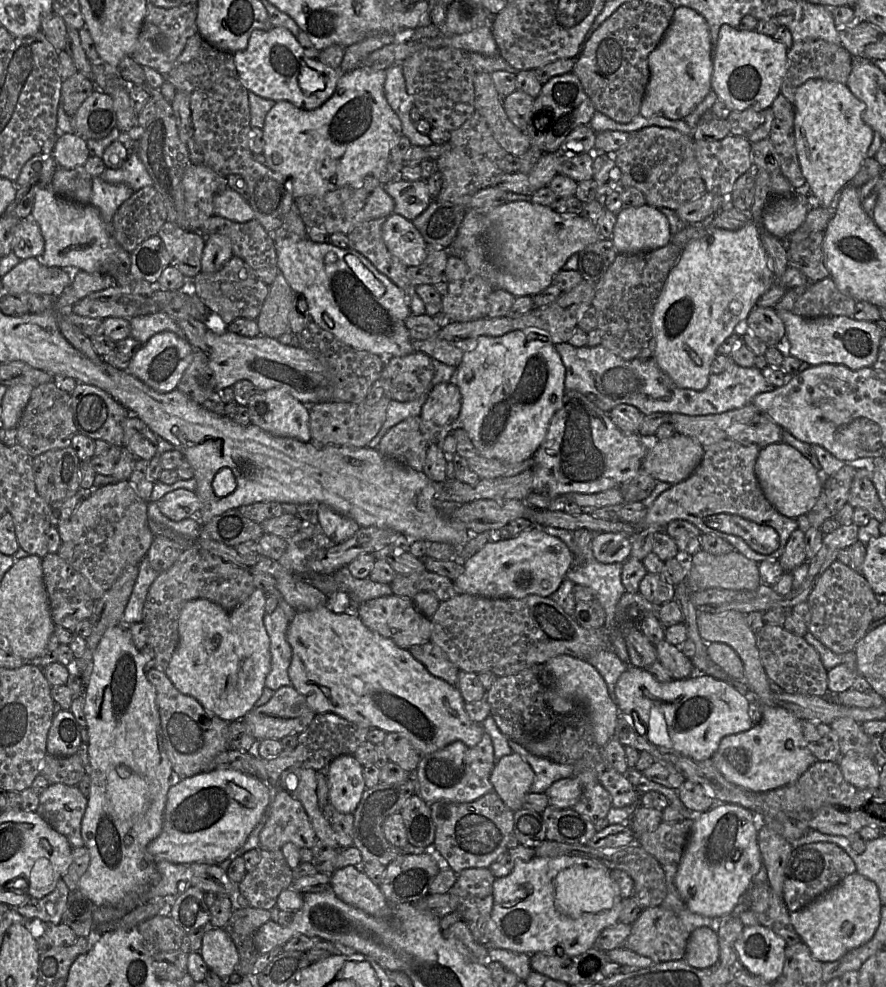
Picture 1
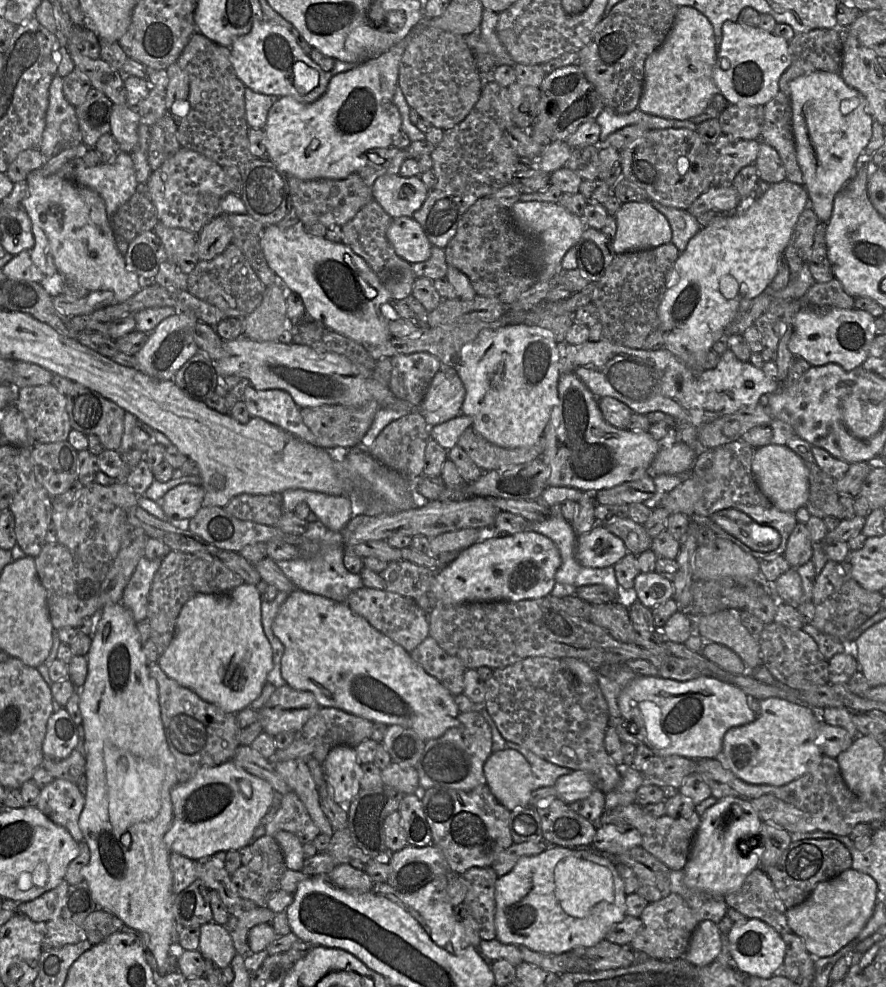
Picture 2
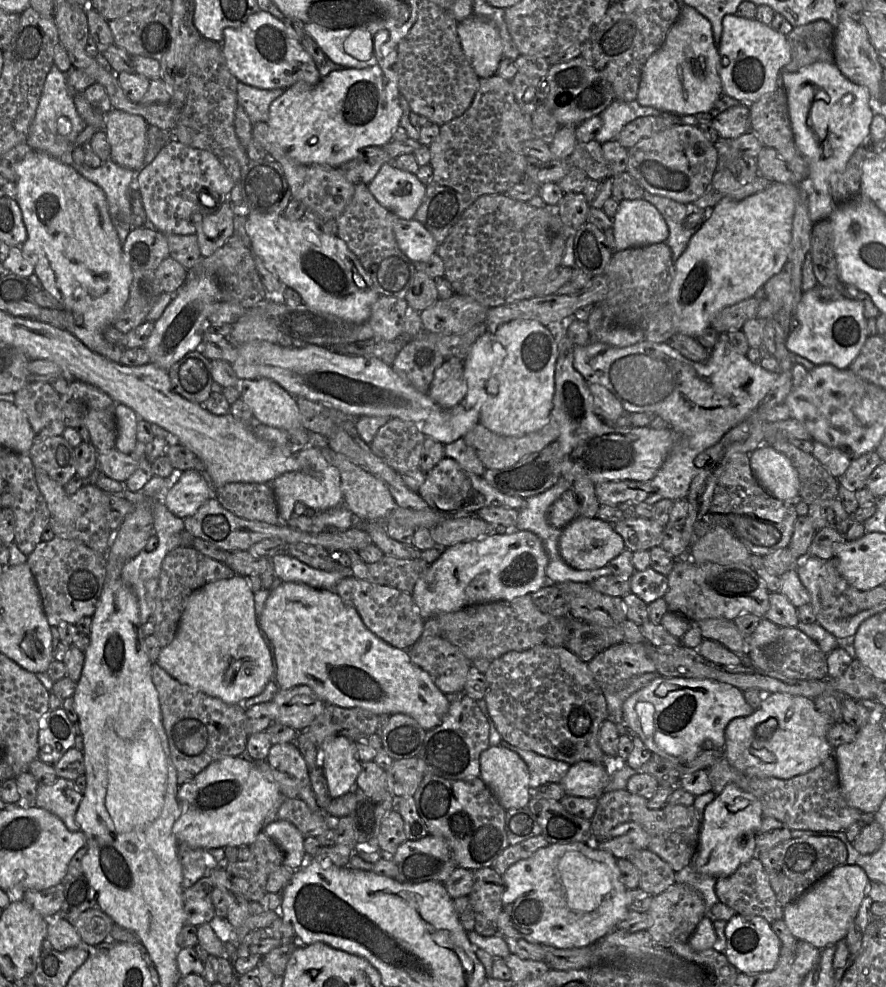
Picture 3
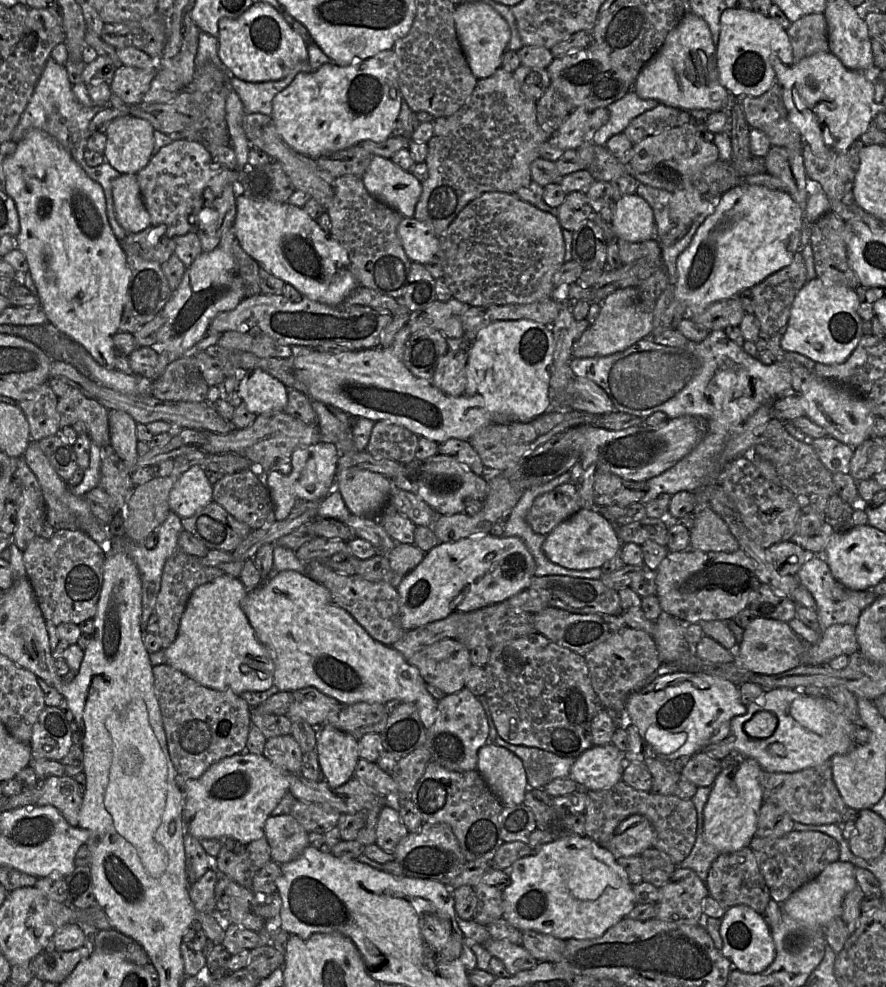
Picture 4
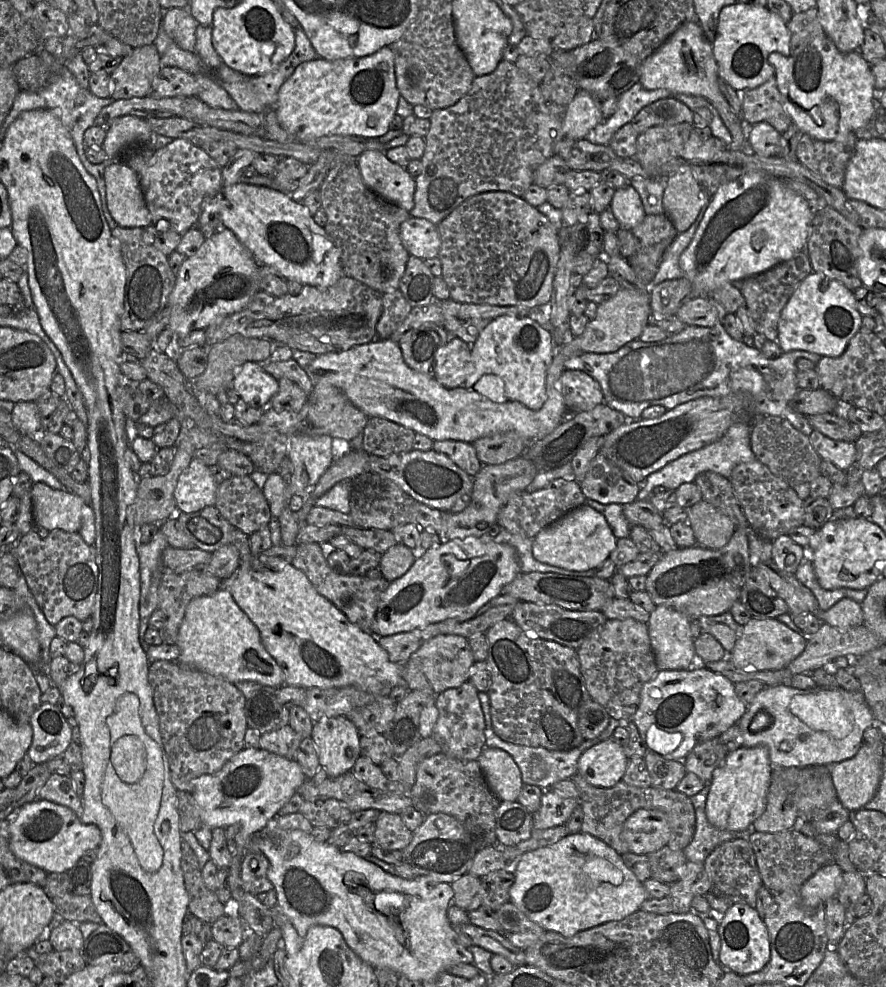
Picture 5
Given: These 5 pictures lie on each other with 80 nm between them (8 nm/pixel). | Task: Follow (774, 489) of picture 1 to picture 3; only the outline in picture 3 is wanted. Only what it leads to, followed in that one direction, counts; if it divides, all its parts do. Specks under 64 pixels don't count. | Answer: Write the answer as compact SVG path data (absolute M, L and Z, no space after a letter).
M760 445L750 453L750 466L758 483L776 499L786 502L800 499L798 473L784 454L769 445Z

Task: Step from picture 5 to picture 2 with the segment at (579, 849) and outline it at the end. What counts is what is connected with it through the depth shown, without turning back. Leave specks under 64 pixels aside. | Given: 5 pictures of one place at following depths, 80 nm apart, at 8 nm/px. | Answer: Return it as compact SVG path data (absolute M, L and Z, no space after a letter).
M550 845L543 852L525 856L519 859L514 868L506 875L499 877L495 884L496 912L495 926L496 939L505 944L525 945L528 948L546 953L562 954L572 951L579 947L591 947L597 945L605 939L609 929L616 923L622 921L626 916L626 893L622 878L616 868L616 863L610 858L610 855L595 850L592 847L564 847L558 845Z

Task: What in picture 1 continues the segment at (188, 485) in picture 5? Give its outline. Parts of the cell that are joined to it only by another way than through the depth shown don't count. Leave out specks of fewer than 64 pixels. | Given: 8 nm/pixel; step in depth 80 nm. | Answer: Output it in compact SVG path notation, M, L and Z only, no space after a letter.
M177 489L164 495L157 502L160 512L172 521L196 518L201 502L194 491Z

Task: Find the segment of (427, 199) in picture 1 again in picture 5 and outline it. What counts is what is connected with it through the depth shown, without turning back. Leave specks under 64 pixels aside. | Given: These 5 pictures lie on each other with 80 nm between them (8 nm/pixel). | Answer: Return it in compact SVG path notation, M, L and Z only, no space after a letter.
M366 150L357 157L365 185L383 199L411 212L415 205L415 179L407 168L390 161L385 152Z

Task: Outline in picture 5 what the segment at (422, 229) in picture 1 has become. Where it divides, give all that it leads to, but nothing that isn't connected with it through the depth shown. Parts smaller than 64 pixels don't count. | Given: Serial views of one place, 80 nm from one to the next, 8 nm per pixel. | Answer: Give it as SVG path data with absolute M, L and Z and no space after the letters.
M502 59L492 73L483 76L476 76L468 93L456 104L444 109L433 110L430 117L430 129L424 138L425 151L421 158L422 171L415 178L415 205L410 212L411 216L425 218L438 225L466 199L483 192L504 191L510 192L519 197L523 197L528 188L534 183L534 172L536 168L554 155L555 145L563 138L565 138L565 133L563 131L563 118L562 116L555 116L551 113L544 101L540 84L532 81L516 66L515 63Z

